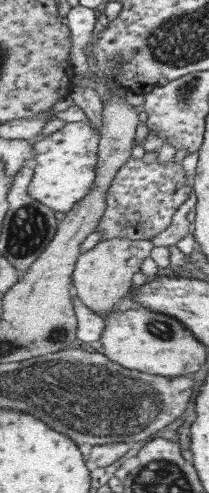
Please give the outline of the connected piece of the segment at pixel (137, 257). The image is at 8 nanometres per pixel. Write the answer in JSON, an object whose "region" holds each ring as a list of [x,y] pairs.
{"region":[[[110,239],[110,241],[98,241],[88,251],[82,251],[76,262],[73,286],[79,299],[98,315],[106,315],[114,311],[114,307],[129,296],[132,289],[132,277],[141,271],[143,263],[149,257],[153,243],[148,239]]]}

